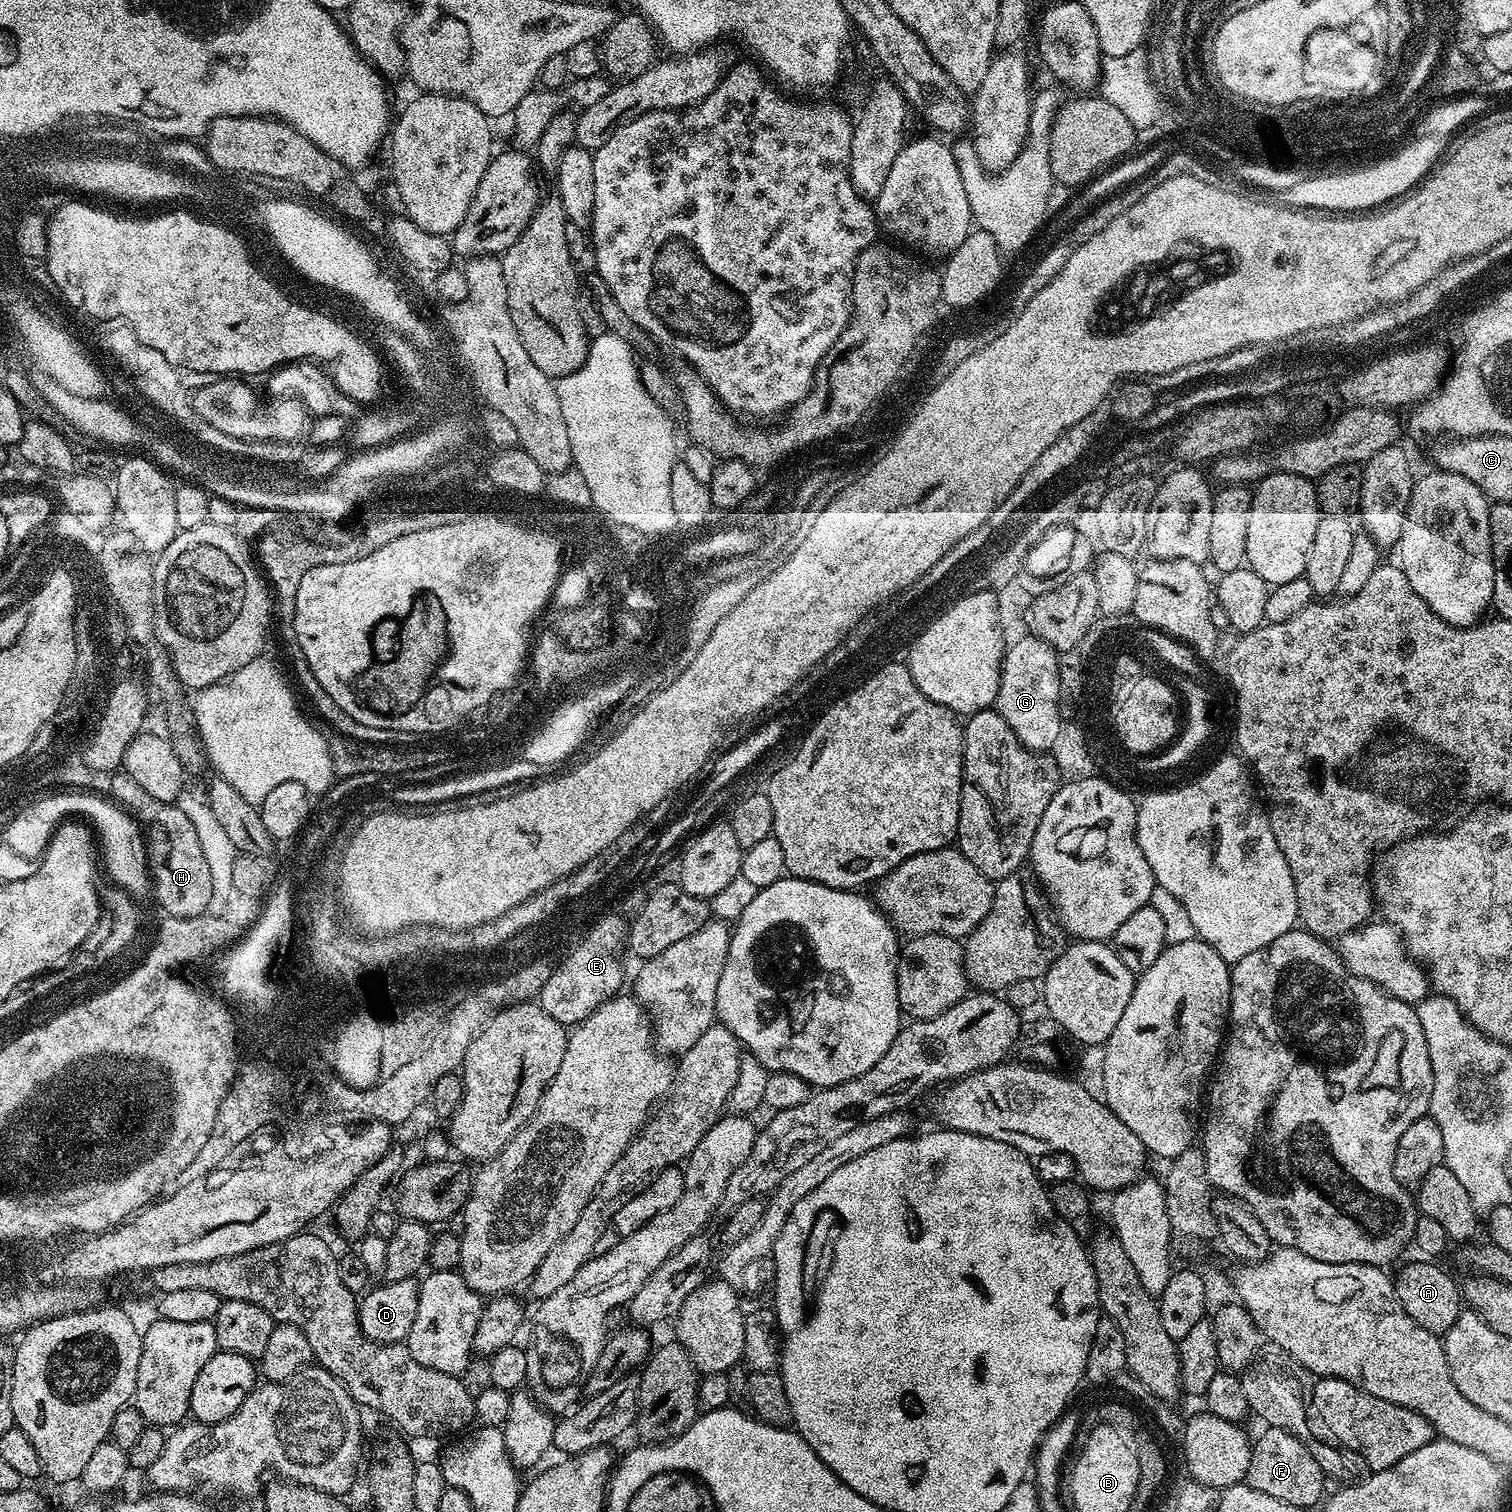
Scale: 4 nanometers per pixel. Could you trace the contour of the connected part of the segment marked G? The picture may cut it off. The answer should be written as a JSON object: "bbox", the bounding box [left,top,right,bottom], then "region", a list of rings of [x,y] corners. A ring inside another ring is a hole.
{"bbox":[994,634,1061,750],"region":[[[1024,634],[1021,640],[1007,645],[1004,662],[1000,665],[1000,685],[994,710],[1006,718],[1026,748],[1050,750],[1050,740],[1055,740],[1050,726],[1061,725],[1058,694],[1060,663],[1056,649],[1031,634]],[[1044,718],[1050,718],[1050,724],[1046,724]]]}

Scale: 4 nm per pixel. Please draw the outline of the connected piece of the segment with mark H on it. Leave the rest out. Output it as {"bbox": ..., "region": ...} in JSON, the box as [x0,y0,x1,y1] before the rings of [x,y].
{"bbox":[118,782,214,916],"region":[[[134,782],[132,788],[120,790],[118,804],[138,823],[143,833],[150,888],[154,896],[156,892],[156,900],[165,908],[165,913],[168,916],[205,915],[209,911],[214,883],[191,820],[175,802],[158,802],[158,798],[146,794],[138,782]]]}

